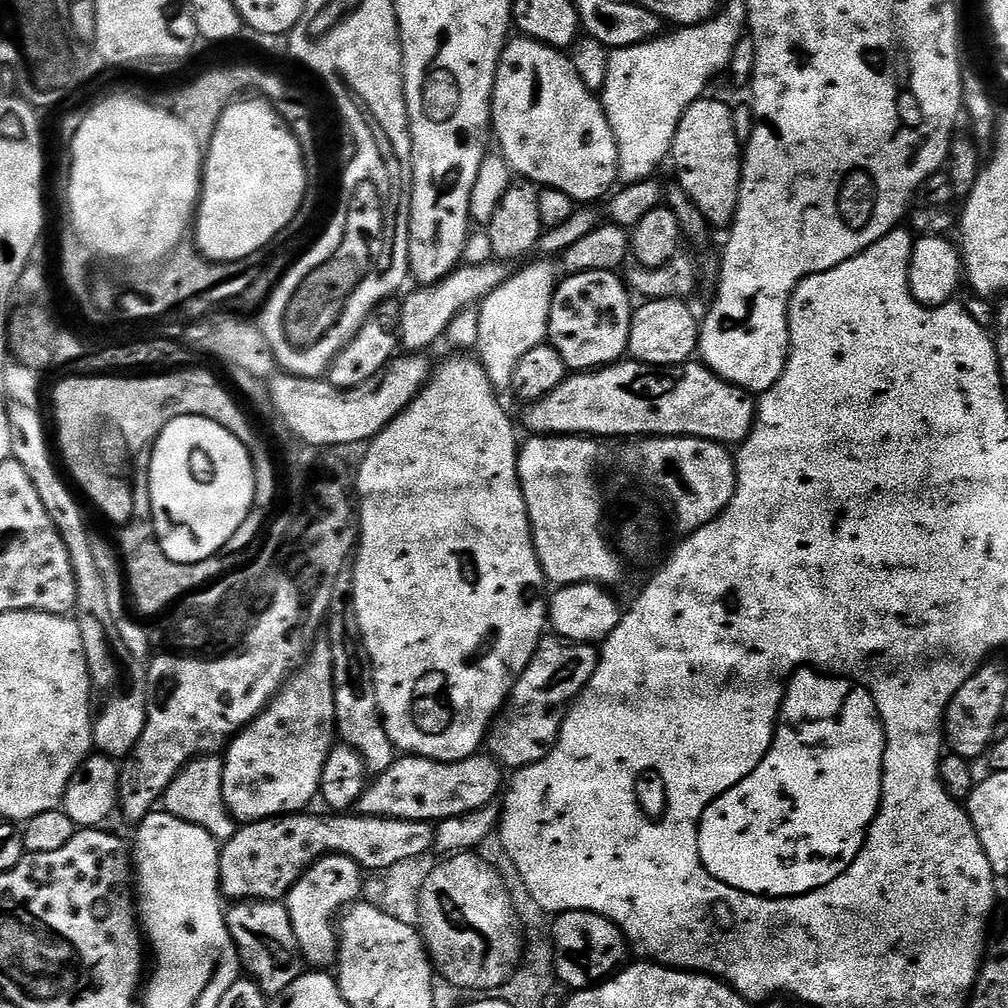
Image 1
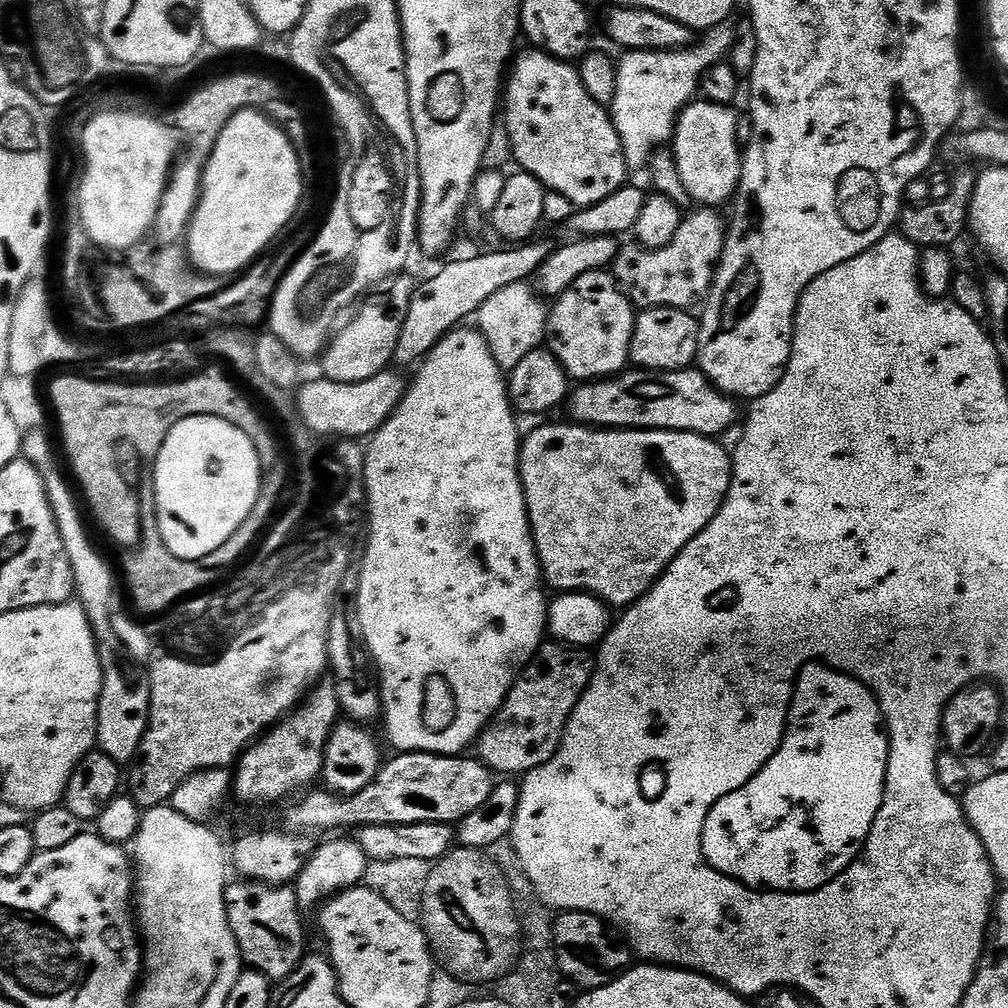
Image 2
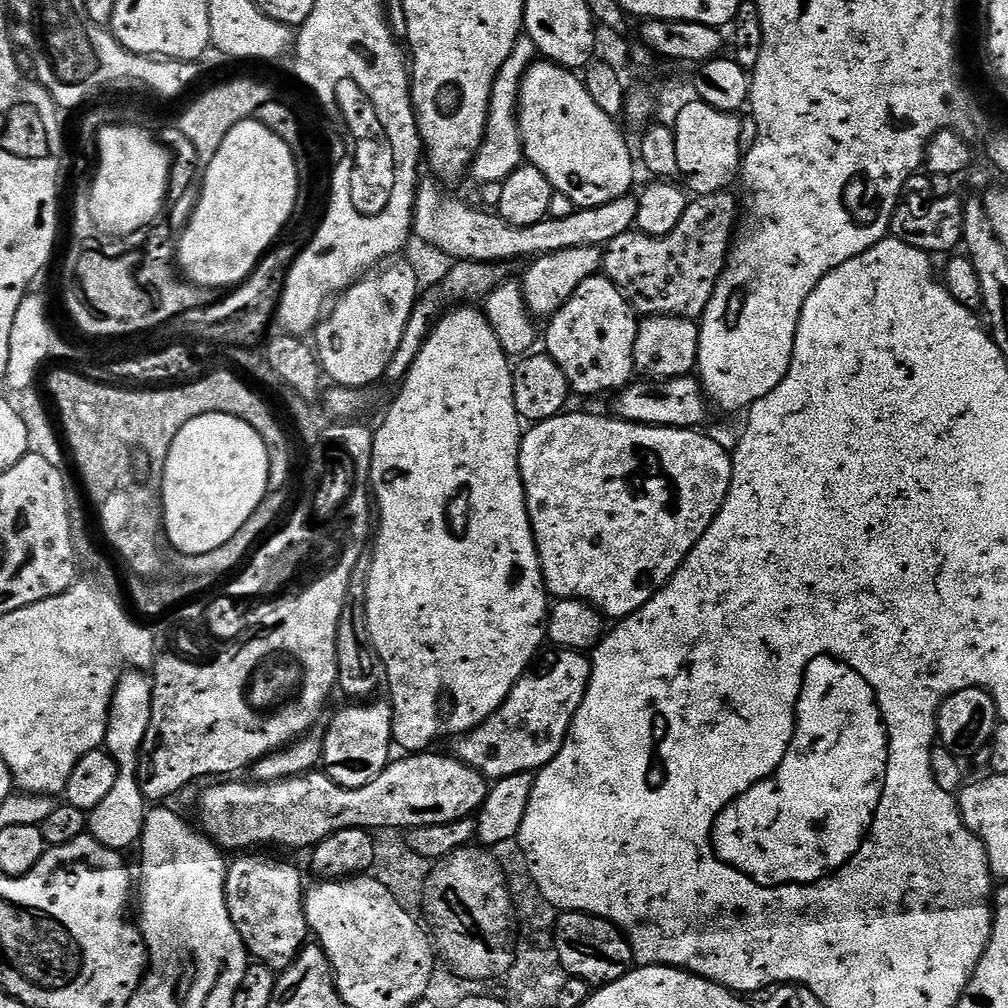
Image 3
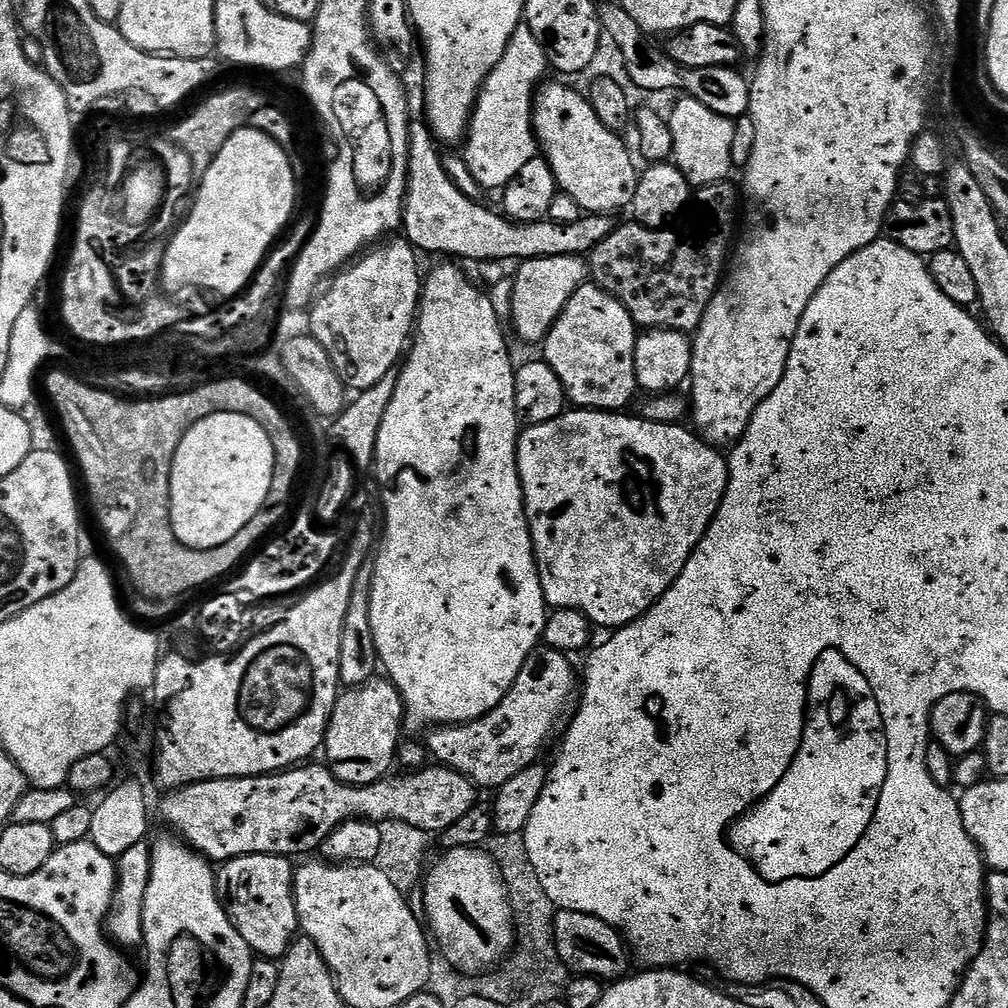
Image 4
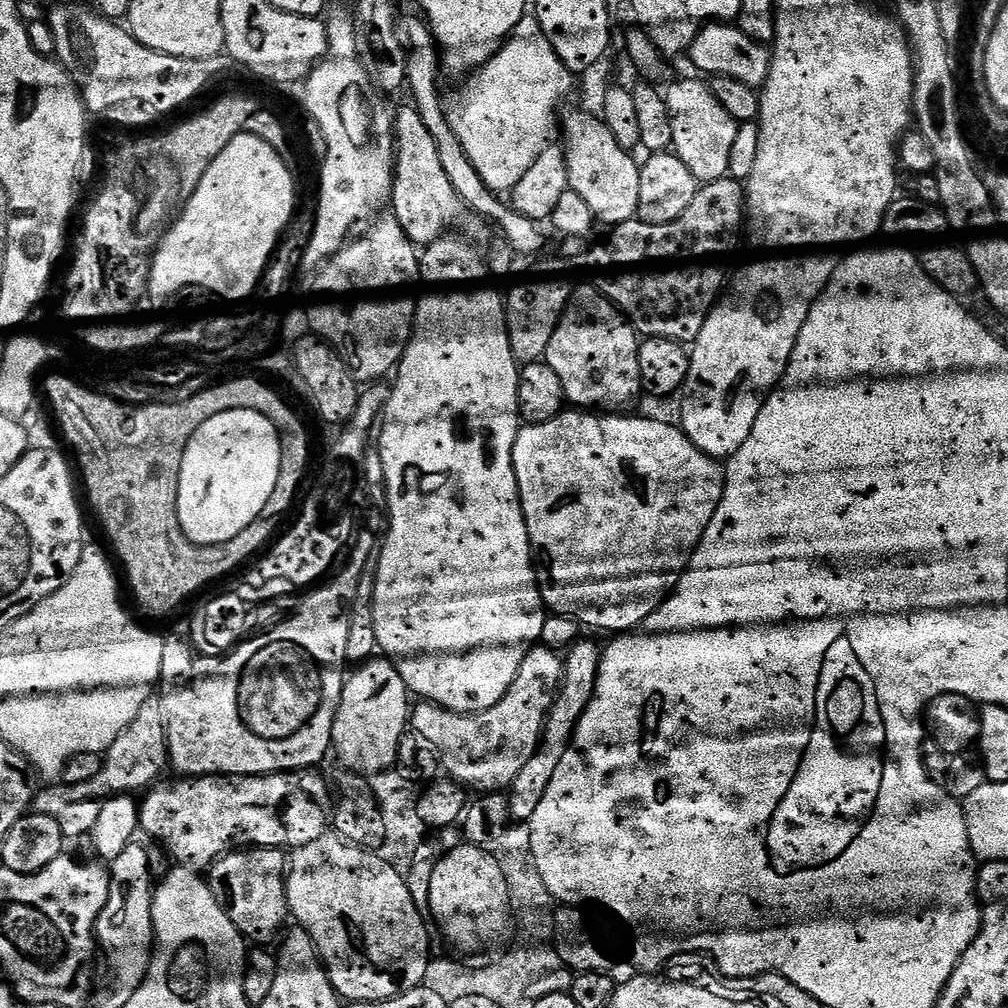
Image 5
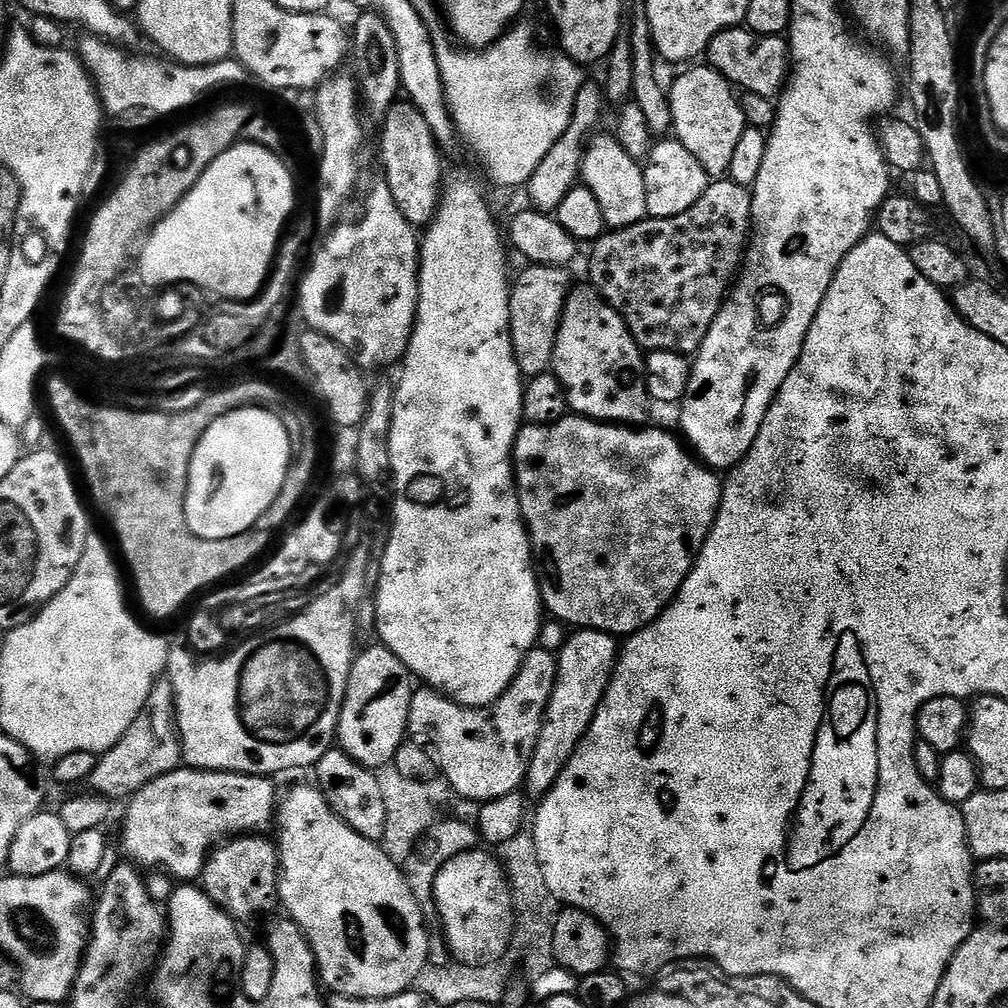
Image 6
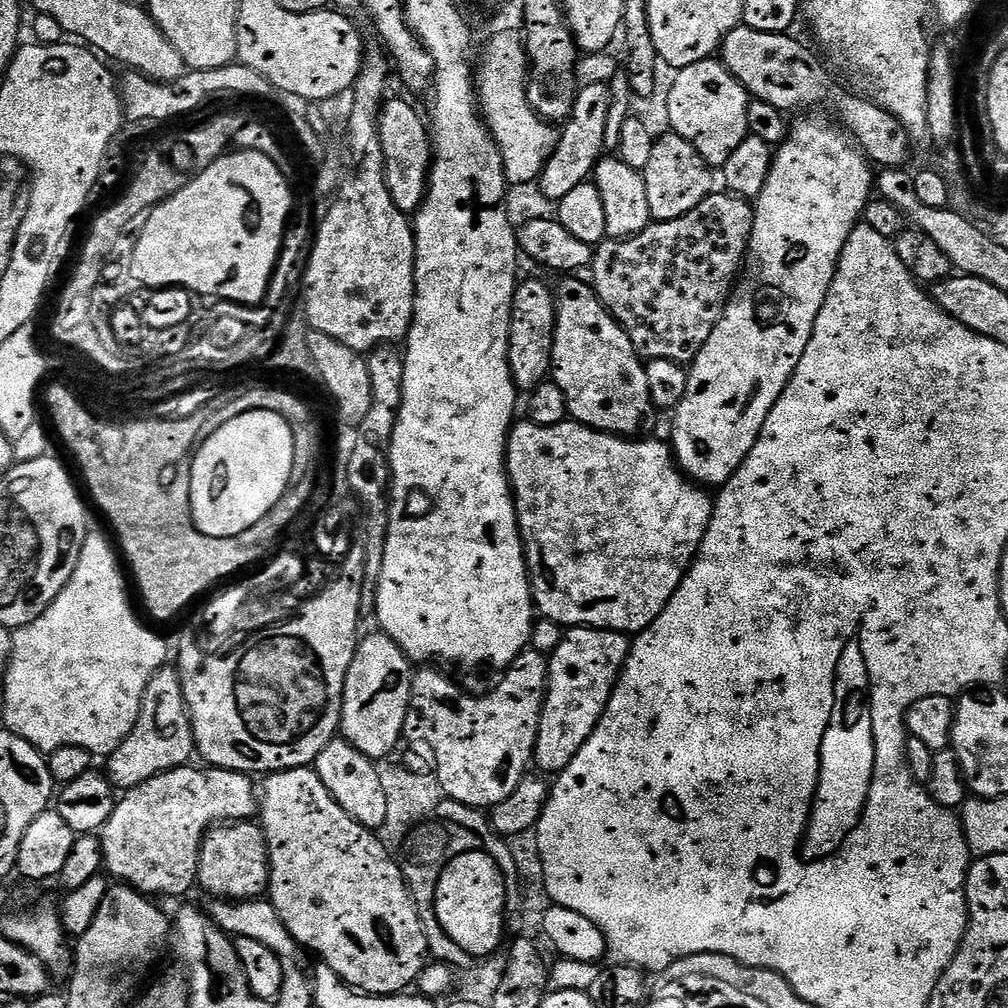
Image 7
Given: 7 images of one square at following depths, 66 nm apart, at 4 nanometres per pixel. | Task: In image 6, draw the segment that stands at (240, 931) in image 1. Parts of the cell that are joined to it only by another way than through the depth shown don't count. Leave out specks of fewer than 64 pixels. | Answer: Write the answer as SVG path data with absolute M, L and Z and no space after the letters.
M260 834L229 839L221 843L218 851L209 855L208 861L204 863L202 873L204 892L218 907L240 922L278 908L280 857L277 845L264 839L268 838Z

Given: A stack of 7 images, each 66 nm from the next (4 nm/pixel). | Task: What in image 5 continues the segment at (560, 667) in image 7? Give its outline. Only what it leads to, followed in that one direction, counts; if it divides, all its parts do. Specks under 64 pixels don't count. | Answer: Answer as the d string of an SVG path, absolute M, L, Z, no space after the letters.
M587 638L577 640L571 648L567 649L563 657L564 679L560 682L560 691L556 693L556 700L544 722L540 744L534 750L530 762L522 766L522 774L514 778L512 787L506 792L510 817L513 821L527 822L534 818L534 810L538 810L542 802L542 794L546 794L546 786L550 786L550 778L554 778L555 772L558 771L558 765L562 762L562 754L566 754L578 722L594 694L601 651L599 643L596 645L594 641L587 640Z

